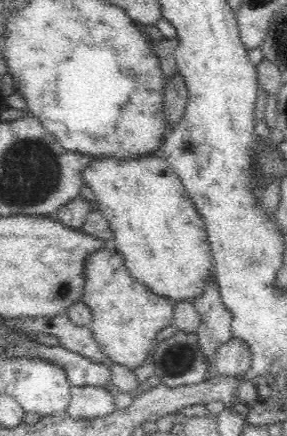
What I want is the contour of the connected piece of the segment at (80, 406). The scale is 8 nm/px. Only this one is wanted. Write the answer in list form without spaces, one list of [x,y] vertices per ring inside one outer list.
[[[72,387],[71,404],[66,414],[77,420],[95,420],[95,418],[107,418],[116,410],[114,396],[104,388]]]

